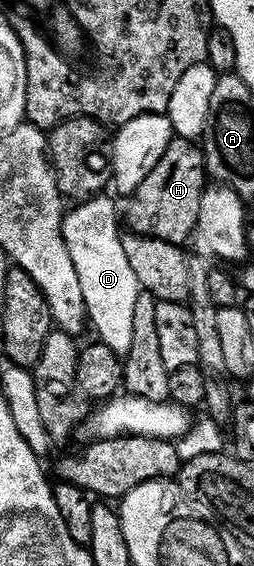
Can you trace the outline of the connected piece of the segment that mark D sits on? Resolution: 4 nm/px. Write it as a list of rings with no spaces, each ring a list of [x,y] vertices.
[[[107,194],[95,196],[89,202],[74,205],[63,219],[63,236],[67,239],[69,254],[73,258],[73,268],[77,270],[77,282],[81,282],[81,298],[87,307],[90,327],[95,327],[98,343],[109,346],[120,358],[127,355],[129,342],[133,342],[133,305],[141,291],[137,282],[137,274],[133,274],[133,266],[129,266],[126,257],[124,233],[119,233],[119,216],[115,213],[115,204]]]

